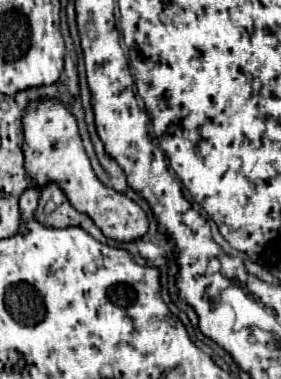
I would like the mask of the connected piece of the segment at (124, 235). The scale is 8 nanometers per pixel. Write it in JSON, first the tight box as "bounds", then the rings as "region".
{"bounds":[19,99,149,241],"region":[[[39,99],[35,107],[27,105],[21,117],[21,131],[23,131],[25,169],[27,175],[33,179],[33,185],[24,191],[19,199],[20,213],[23,211],[35,213],[41,189],[47,183],[57,183],[61,191],[67,195],[69,203],[77,211],[89,215],[105,237],[115,241],[135,241],[147,233],[149,221],[145,211],[137,203],[133,203],[127,195],[105,187],[97,179],[91,161],[83,149],[77,119],[67,105],[63,105],[59,99]]]}

